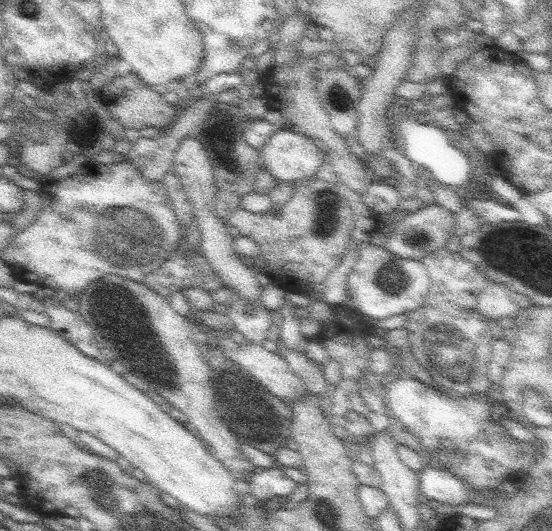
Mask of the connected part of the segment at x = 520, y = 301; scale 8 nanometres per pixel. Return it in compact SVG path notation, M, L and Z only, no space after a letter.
M490 284L478 294L478 314L482 314L486 320L500 322L506 318L518 316L520 310L532 306L530 300L522 294L512 292L504 284Z

